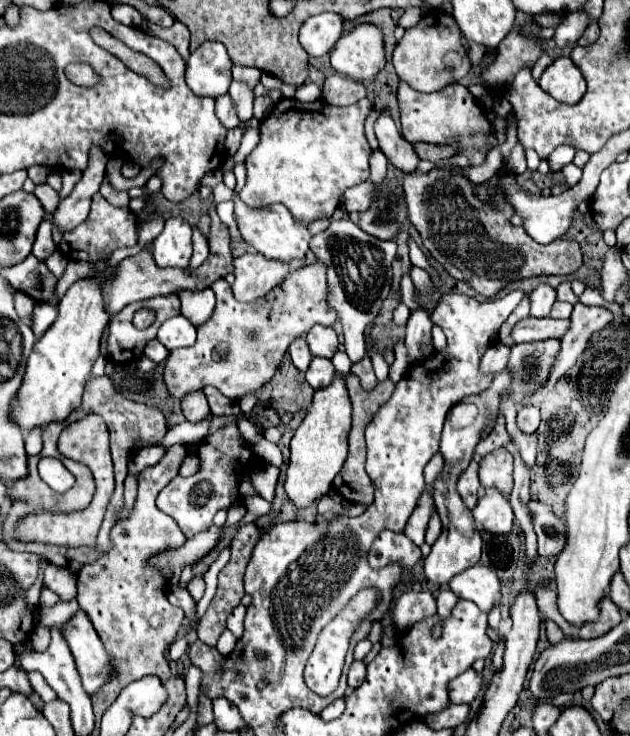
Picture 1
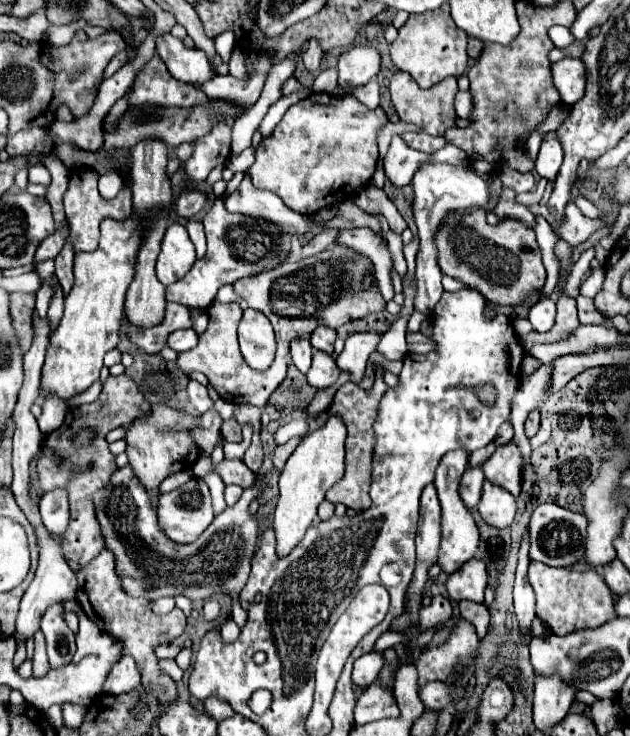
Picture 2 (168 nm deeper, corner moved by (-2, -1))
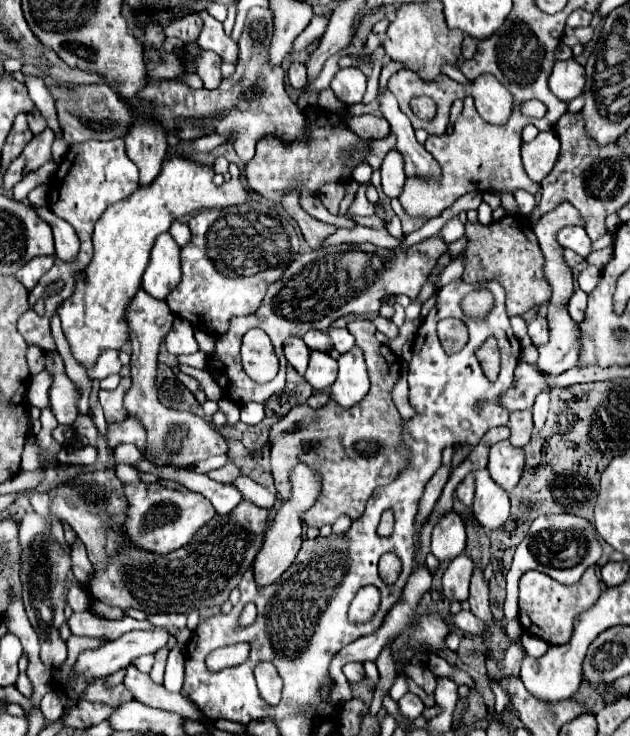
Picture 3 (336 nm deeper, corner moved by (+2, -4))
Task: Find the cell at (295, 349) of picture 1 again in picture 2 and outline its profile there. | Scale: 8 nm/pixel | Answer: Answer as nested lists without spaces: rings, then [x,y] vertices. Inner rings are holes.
[[[293,339],[289,349],[291,349],[291,357],[293,357],[295,367],[301,373],[307,373],[311,367],[311,357],[313,357],[313,347],[311,347],[309,339]]]

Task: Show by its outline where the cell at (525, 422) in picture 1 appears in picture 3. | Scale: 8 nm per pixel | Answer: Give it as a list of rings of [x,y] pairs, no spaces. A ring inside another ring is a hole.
[[[531,410],[511,412],[509,430],[511,430],[509,442],[511,442],[513,446],[525,446],[525,444],[531,440],[531,434],[533,434],[533,418],[531,418]]]

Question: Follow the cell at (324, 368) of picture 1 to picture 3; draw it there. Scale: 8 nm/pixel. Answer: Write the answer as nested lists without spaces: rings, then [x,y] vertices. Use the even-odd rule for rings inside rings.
[[[311,352],[305,380],[315,390],[327,390],[337,378],[337,362],[327,352]]]

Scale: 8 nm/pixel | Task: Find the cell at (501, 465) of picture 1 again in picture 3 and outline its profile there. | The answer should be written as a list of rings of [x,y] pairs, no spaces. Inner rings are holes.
[[[509,440],[505,442],[497,442],[491,446],[489,452],[489,464],[487,470],[491,474],[491,478],[505,490],[511,492],[523,472],[523,464],[525,464],[525,456],[521,448],[515,448]]]

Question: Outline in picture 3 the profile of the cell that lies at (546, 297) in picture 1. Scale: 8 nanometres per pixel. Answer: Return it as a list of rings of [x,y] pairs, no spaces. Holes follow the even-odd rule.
[[[535,316],[529,322],[529,336],[535,346],[545,344],[545,340],[549,340],[549,328],[547,328],[547,320],[543,316]]]

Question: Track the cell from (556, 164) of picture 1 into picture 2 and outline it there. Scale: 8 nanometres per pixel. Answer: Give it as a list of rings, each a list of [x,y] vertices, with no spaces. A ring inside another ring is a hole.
[[[555,131],[543,135],[543,143],[539,149],[539,155],[535,159],[535,171],[539,177],[545,177],[549,181],[555,181],[557,171],[563,163],[563,149],[555,135]]]

